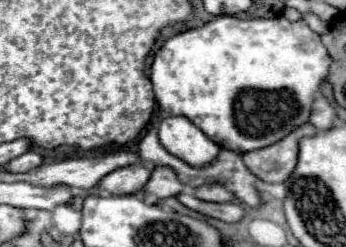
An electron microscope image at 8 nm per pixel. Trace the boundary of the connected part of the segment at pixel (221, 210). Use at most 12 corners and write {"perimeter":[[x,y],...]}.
{"perimeter":[[189,194],[177,196],[181,204],[209,218],[239,222],[247,214],[241,202],[213,204]]}

